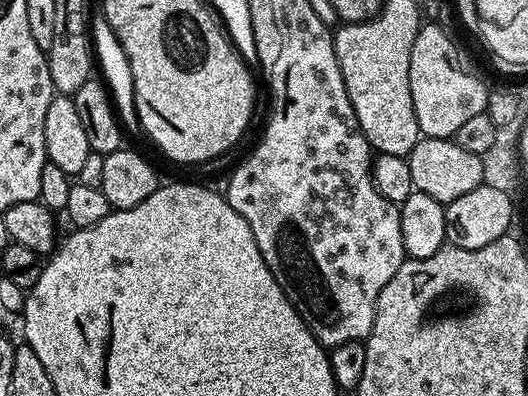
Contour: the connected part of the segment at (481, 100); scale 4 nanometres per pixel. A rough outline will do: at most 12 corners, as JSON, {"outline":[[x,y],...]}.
{"outline":[[425,24],[410,51],[421,134],[455,138],[487,110],[489,86]]}

